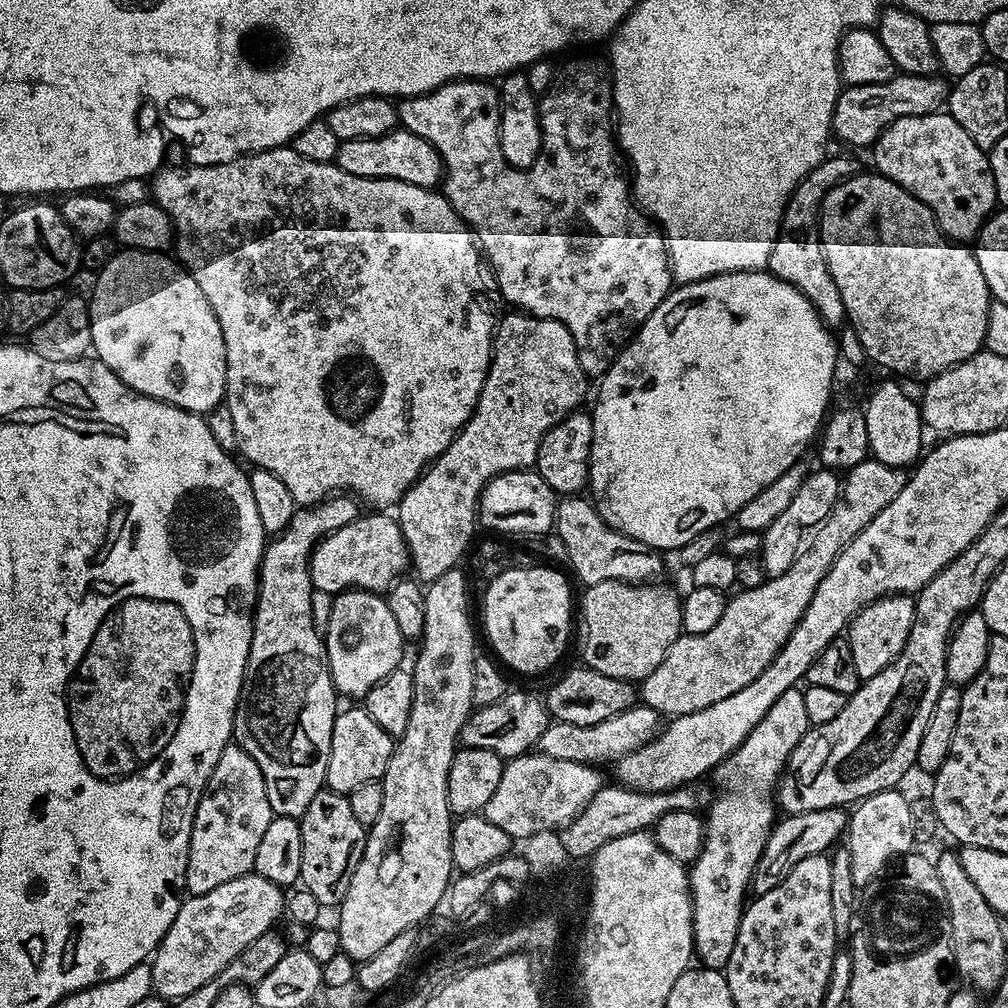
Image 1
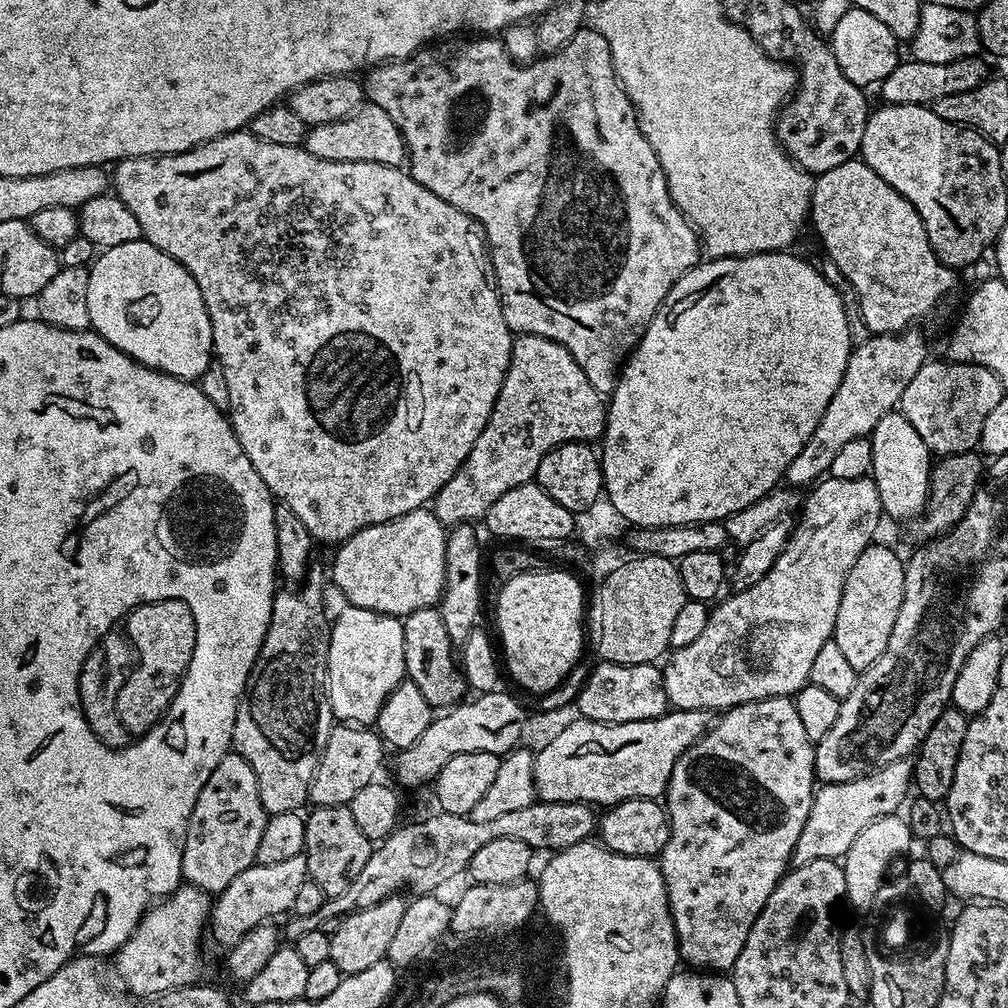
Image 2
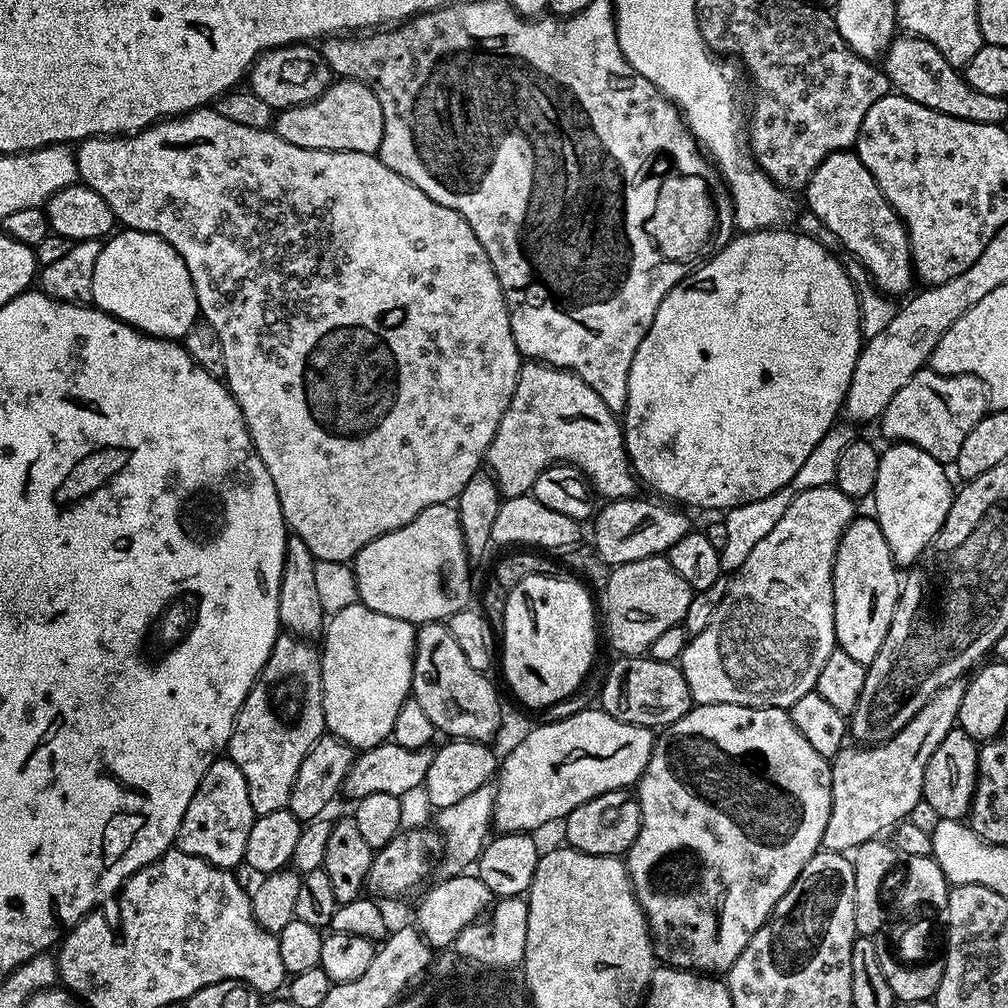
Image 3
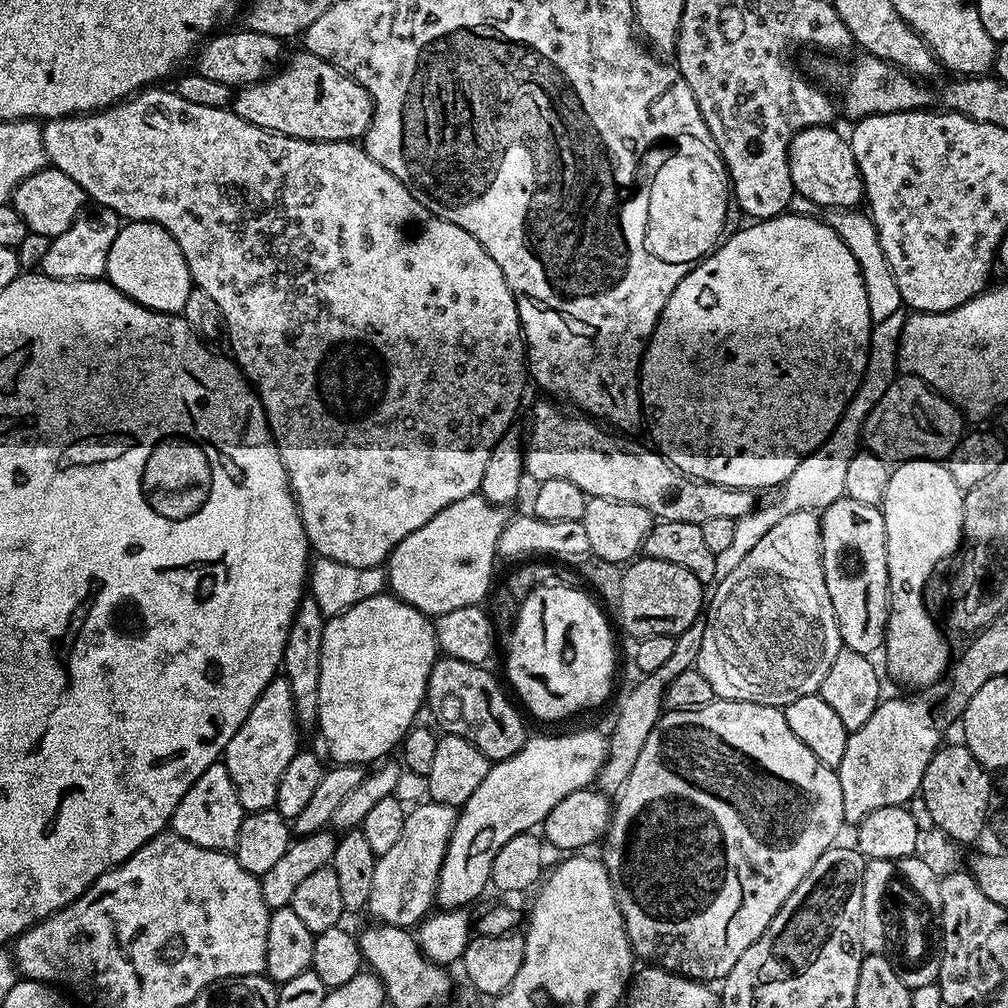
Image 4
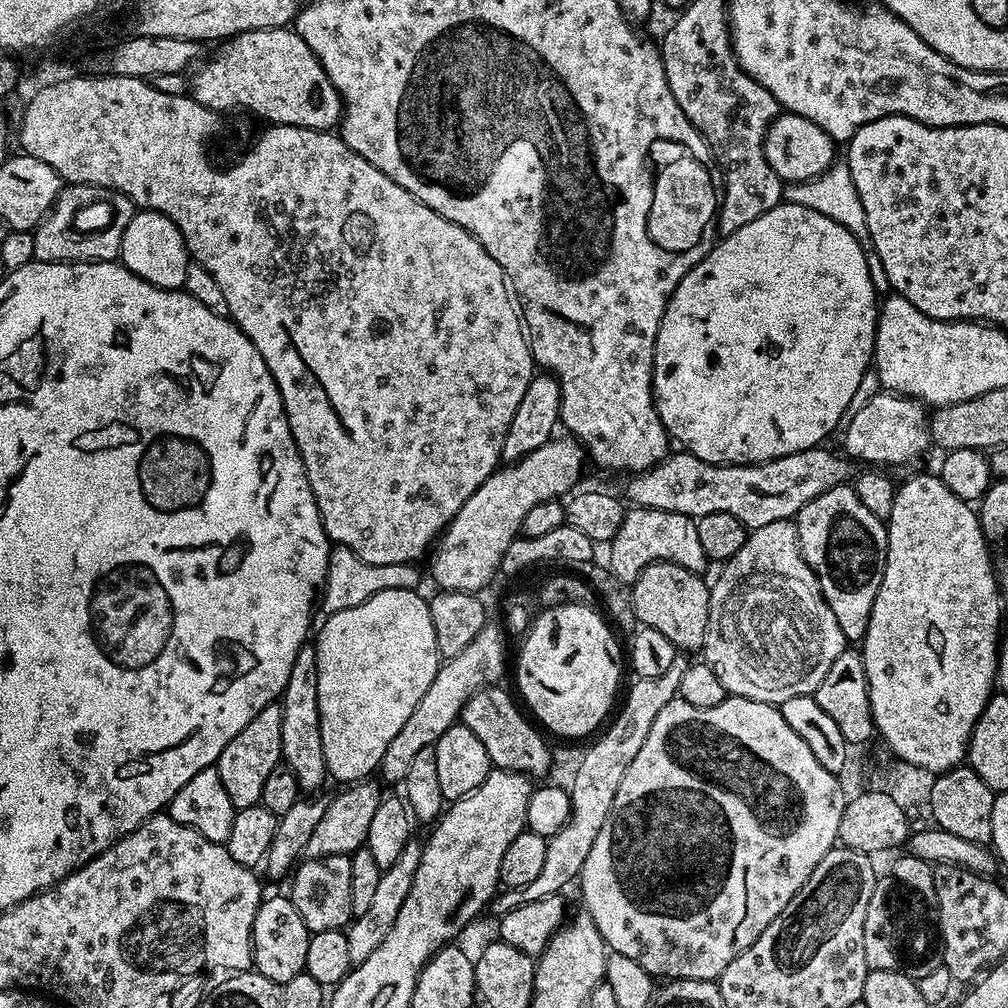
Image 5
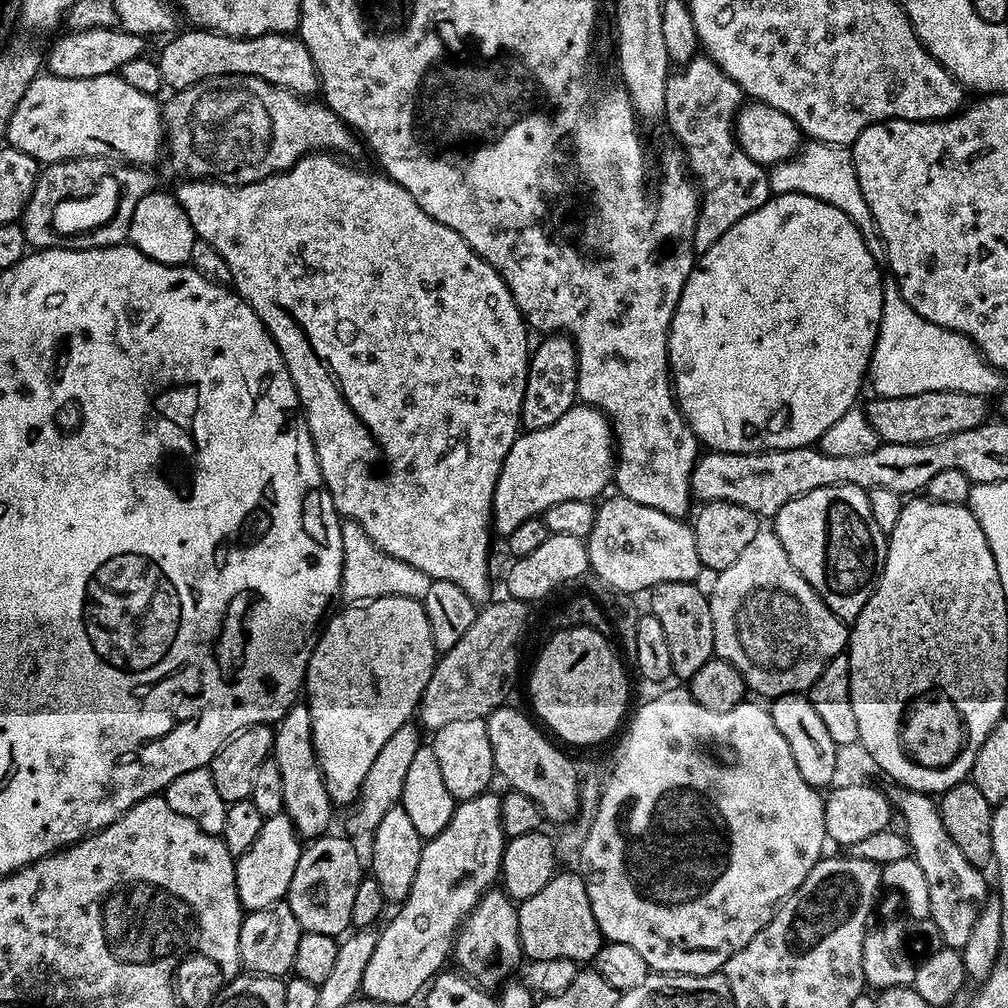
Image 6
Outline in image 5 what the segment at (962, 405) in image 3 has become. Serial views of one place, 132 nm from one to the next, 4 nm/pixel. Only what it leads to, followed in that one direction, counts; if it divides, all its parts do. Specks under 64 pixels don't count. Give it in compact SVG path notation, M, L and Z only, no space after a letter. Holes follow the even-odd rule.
M881 390L864 406L847 417L846 427L843 429L843 432L845 431L843 451L853 461L865 460L868 463L865 465L868 466L888 466L884 464L902 464L906 460L912 460L930 448L928 435L930 416L924 411L926 408L921 401ZM847 424L848 429L846 429Z

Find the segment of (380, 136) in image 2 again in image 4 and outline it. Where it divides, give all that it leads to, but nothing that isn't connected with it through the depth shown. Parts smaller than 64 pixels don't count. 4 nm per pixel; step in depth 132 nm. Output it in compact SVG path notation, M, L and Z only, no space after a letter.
M300 50L286 64L267 80L239 89L234 96L234 111L262 130L290 138L322 142L359 141L372 125L372 99L367 90L333 64L307 50Z

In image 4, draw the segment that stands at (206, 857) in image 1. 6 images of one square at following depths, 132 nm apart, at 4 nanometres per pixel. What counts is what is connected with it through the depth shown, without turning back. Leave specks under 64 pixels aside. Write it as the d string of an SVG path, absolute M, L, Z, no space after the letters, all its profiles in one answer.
M217 762L202 770L194 786L182 794L182 802L178 802L174 810L170 828L186 838L186 842L194 842L194 846L227 852L236 847L238 830L245 815L242 802L238 802L238 790L234 790L234 782L230 782L230 770L226 770L223 762Z

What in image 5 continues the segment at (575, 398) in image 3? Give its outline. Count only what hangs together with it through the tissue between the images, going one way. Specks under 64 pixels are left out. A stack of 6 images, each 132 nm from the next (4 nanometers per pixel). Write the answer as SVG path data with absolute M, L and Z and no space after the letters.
M817 446L760 464L711 464L676 450L653 468L629 475L624 492L638 508L666 510L693 518L728 514L751 530L770 526L770 522L792 520L806 502L814 502L814 498L840 484L848 484L849 461L840 456L835 456L828 446Z

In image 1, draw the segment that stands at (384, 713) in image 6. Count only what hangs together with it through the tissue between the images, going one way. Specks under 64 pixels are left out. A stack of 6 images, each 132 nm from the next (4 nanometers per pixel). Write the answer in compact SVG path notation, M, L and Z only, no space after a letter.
M349 590L333 595L333 609L326 631L324 645L328 651L328 669L332 675L332 685L341 697L363 696L386 674L401 667L406 641L390 614L387 599L379 592Z

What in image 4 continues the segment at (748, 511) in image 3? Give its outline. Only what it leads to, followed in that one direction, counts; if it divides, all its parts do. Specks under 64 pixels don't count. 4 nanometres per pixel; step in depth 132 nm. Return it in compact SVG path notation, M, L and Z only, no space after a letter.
M905 309L894 311L889 317L875 321L872 325L870 346L867 352L866 370L863 372L863 382L852 396L850 402L843 411L842 418L826 442L820 444L812 452L801 457L801 460L790 474L790 478L783 484L780 490L780 500L773 506L772 503L759 503L750 513L744 514L735 520L734 535L731 545L723 552L716 554L714 562L714 582L720 583L746 558L755 543L766 534L767 531L782 521L787 515L796 513L798 510L807 512L821 512L826 506L838 501L844 496L846 486L847 467L854 454L859 451L864 429L864 422L869 416L878 400L889 389L898 374L898 355L901 330L908 314Z

